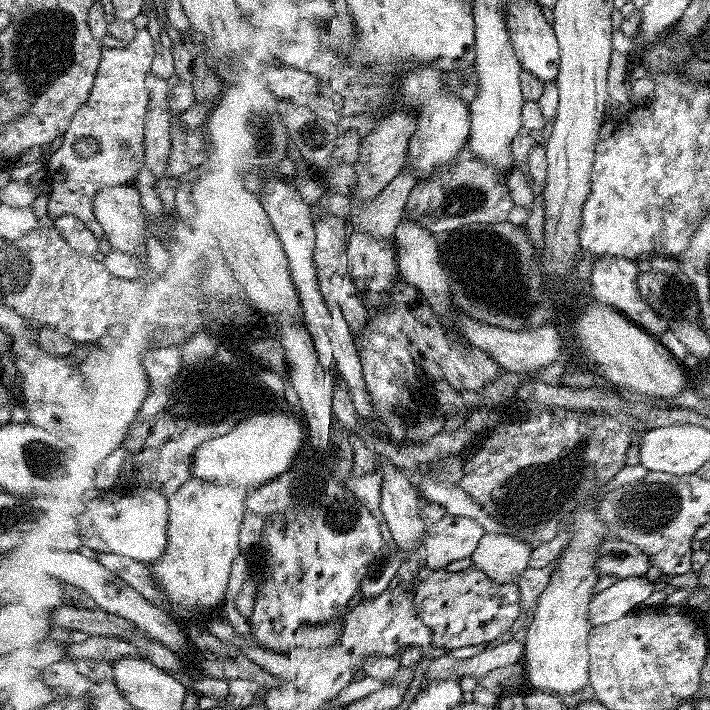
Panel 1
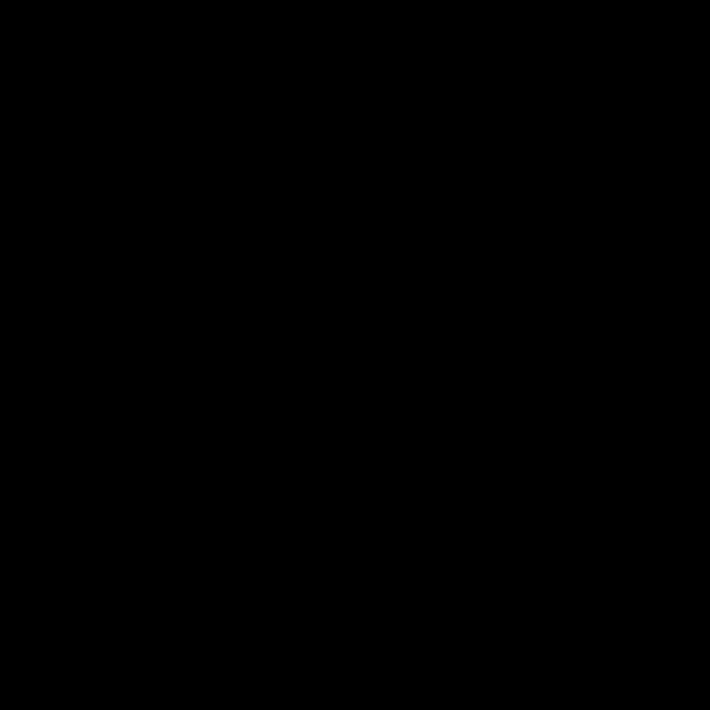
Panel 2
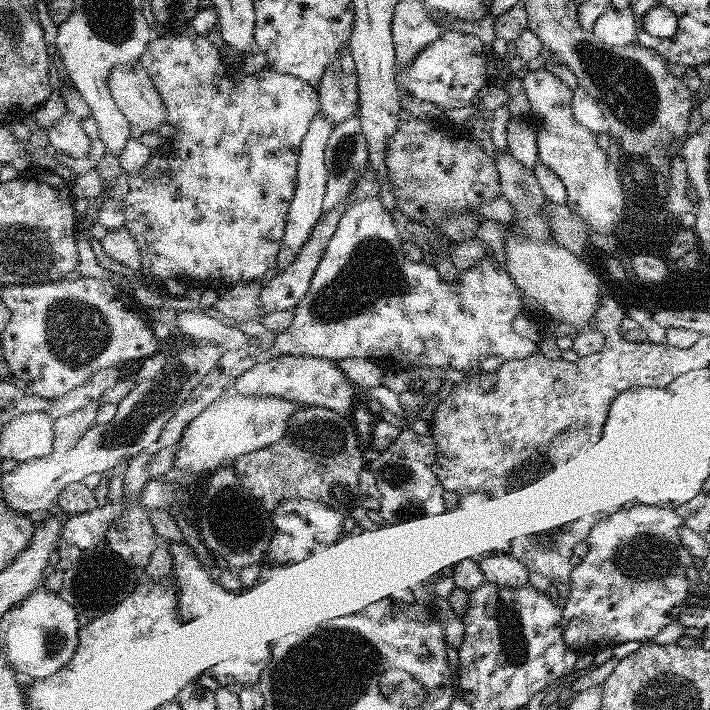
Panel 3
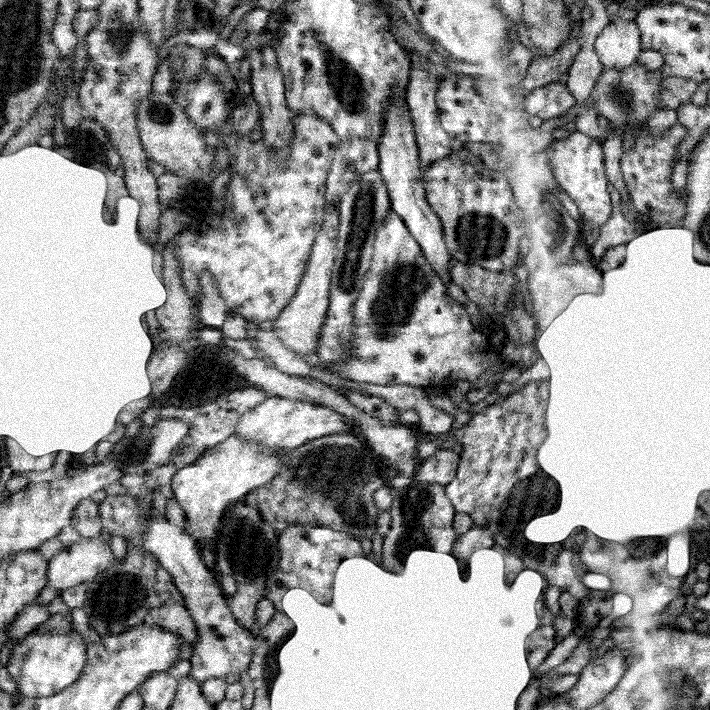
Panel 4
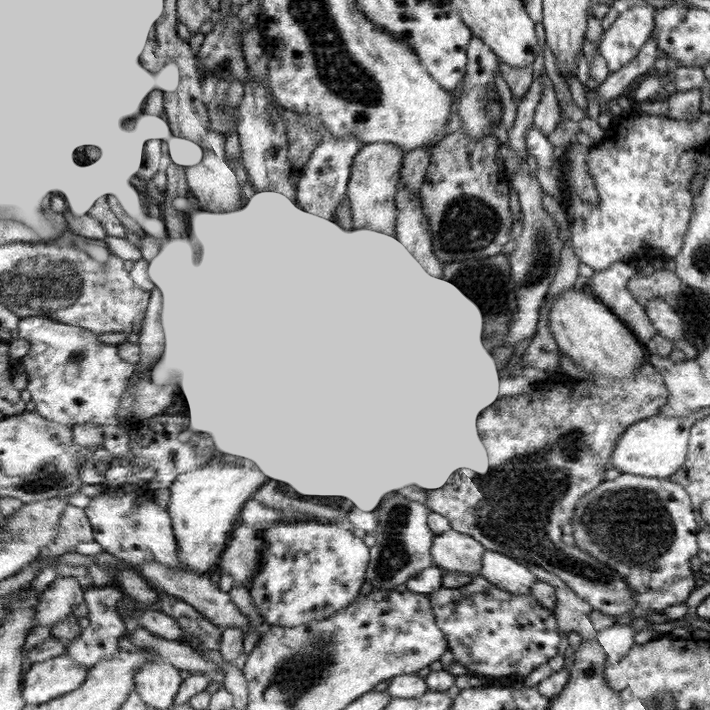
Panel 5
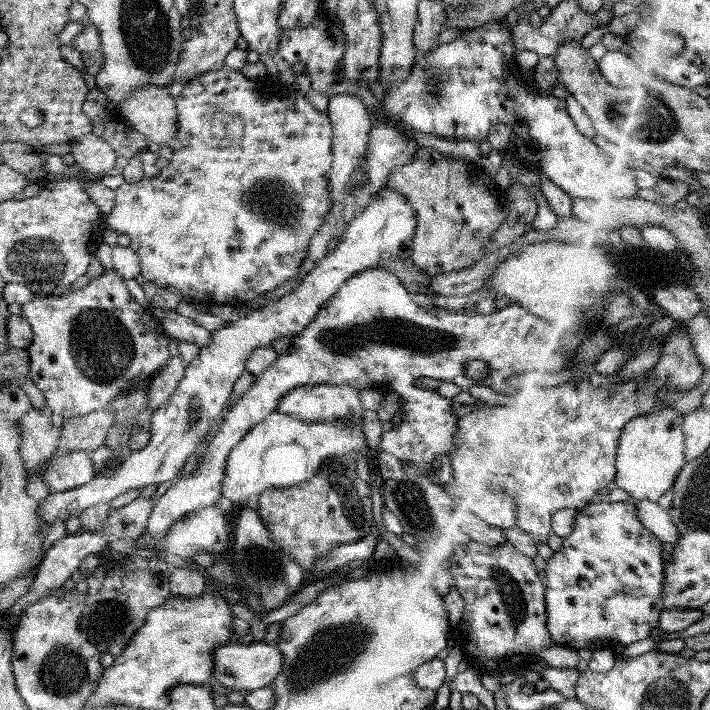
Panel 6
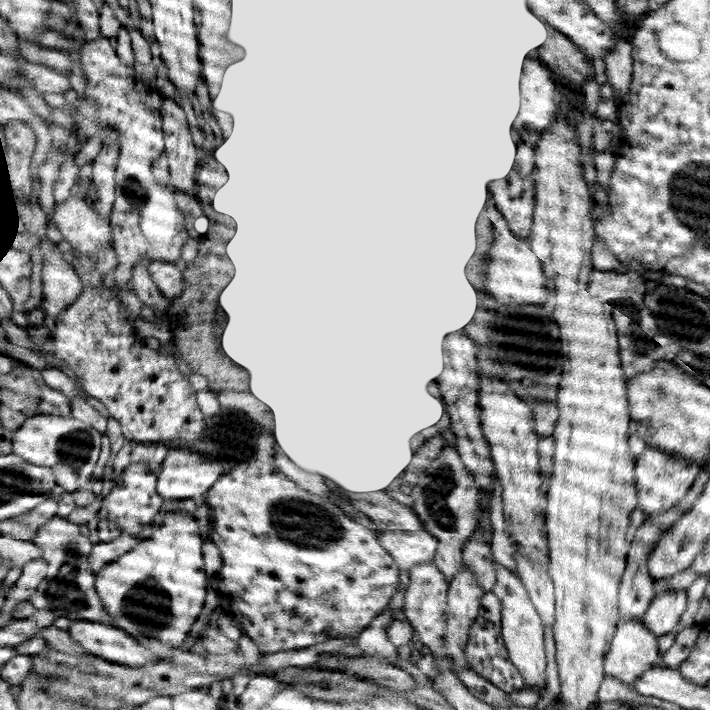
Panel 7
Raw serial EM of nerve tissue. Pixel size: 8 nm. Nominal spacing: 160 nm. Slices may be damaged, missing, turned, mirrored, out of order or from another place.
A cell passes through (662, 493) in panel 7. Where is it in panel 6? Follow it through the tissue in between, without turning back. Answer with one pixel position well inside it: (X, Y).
(650, 454)

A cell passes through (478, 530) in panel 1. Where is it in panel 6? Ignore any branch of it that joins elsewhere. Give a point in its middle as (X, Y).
(498, 510)

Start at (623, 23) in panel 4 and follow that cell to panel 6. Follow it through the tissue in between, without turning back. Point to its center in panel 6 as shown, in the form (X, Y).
(618, 67)

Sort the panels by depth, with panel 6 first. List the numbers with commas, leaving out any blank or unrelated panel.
6, 3, 4, 5, 1, 7

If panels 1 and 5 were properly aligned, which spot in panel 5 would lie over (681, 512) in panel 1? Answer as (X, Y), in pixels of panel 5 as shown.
(671, 527)

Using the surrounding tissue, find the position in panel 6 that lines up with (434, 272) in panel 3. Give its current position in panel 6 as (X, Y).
(455, 331)

